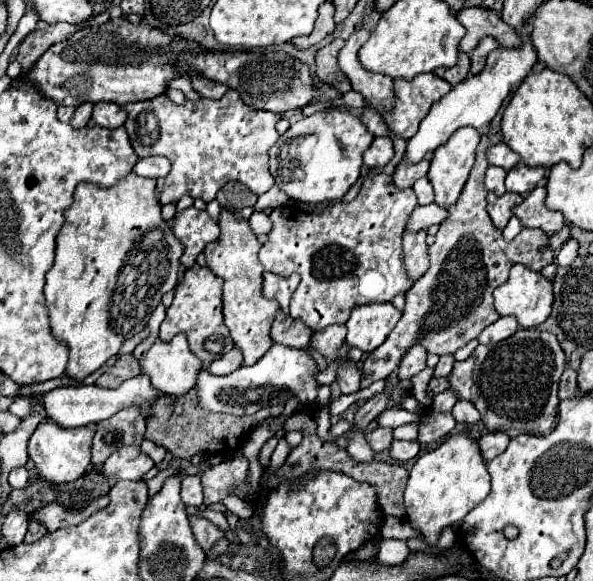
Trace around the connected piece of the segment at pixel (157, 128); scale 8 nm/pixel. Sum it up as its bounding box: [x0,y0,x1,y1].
[125,91,281,205]

